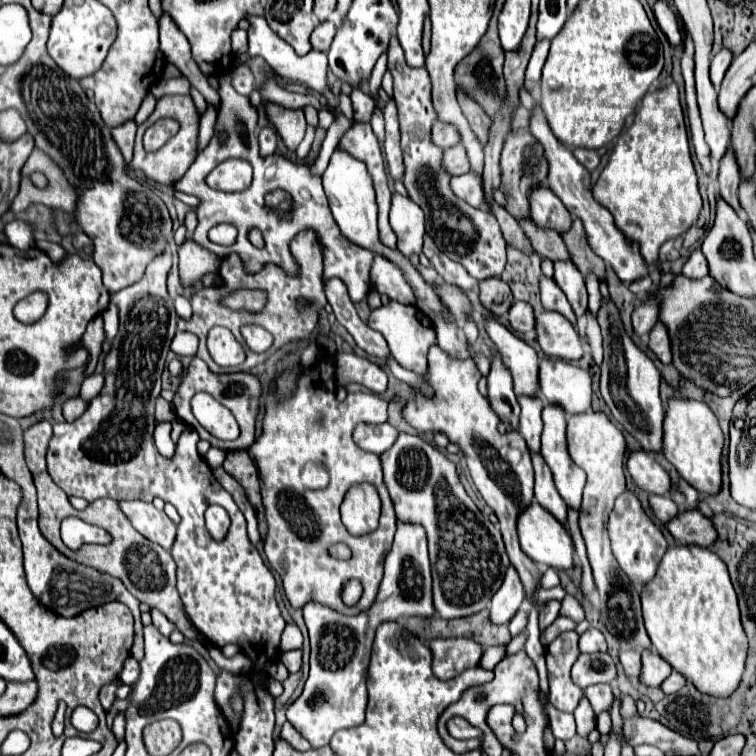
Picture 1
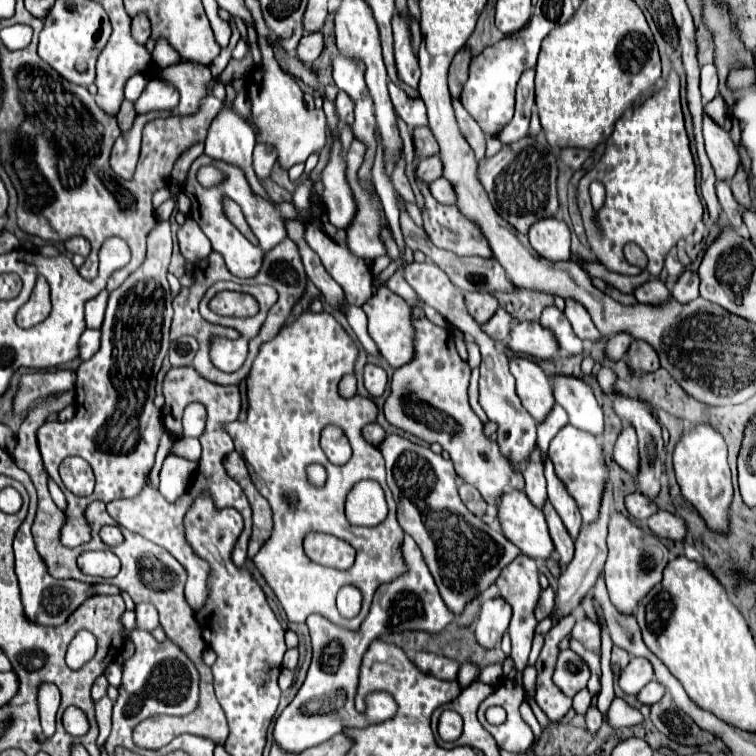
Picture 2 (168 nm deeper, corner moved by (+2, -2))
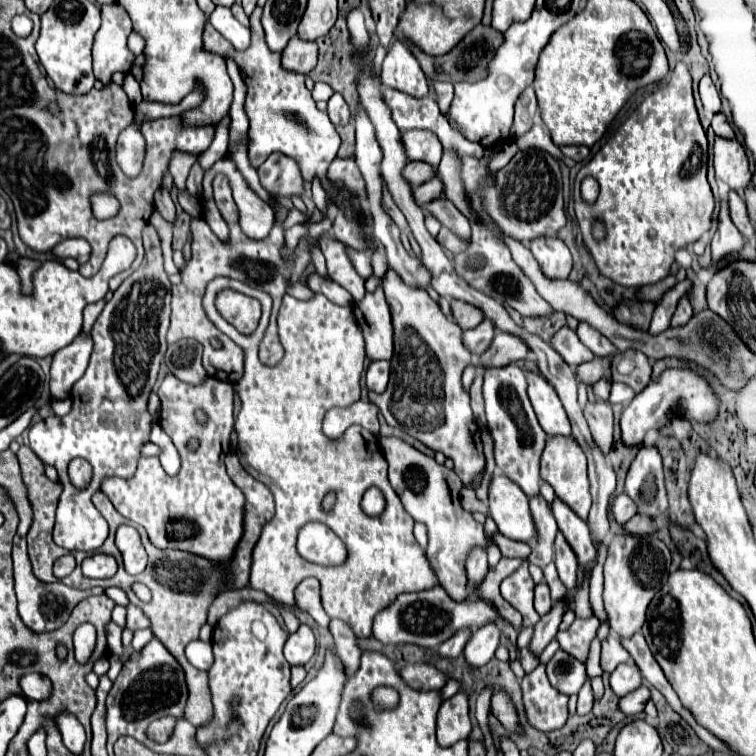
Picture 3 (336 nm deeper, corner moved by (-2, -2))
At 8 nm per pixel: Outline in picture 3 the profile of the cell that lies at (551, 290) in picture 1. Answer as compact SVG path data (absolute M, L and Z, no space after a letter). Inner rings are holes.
M567 326L561 328L555 336L553 336L553 348L563 356L563 360L569 364L569 366L577 366L577 364L583 364L583 362L589 362L593 360L593 352L589 352L589 348L585 348L581 344L581 340L577 338L577 334L573 330L569 330Z

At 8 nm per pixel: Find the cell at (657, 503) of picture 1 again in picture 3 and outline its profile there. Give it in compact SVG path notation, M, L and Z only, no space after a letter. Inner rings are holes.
M619 494L619 496L613 498L613 502L611 502L611 516L615 518L617 524L623 526L635 514L637 514L637 506L633 504L633 500L629 500L629 496Z

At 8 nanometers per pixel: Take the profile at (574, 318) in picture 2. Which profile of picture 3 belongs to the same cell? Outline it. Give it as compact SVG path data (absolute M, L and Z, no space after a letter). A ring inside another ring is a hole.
M581 322L577 328L577 336L579 340L595 354L601 358L611 358L617 354L617 348L613 348L613 344L609 344L609 340L605 340L605 336L601 336L595 328L591 328L589 324Z

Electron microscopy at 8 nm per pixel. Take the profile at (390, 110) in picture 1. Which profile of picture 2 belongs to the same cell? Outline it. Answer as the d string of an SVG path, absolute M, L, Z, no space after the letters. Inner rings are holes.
M403 152L399 154L399 160L395 162L395 166L393 166L389 178L391 178L393 188L403 196L403 200L415 202L415 198L413 198L413 188L411 188L411 184L409 184L407 174L405 174L405 154L403 154Z

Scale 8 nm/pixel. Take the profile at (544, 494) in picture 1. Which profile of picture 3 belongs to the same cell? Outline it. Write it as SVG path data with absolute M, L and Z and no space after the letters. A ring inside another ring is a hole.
M561 532L555 538L555 564L563 586L573 592L577 588L577 558Z

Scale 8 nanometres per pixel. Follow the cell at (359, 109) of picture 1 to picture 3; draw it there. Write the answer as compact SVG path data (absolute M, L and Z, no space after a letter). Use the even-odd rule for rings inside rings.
M333 94L327 102L327 114L335 126L347 126L351 122L351 114L347 108L347 102L341 94Z

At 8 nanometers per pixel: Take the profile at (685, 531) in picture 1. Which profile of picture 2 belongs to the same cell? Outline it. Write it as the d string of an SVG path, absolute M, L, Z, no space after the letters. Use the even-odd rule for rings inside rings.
M657 512L647 520L647 526L659 536L659 538L669 538L675 542L685 542L685 520L681 516L671 514L671 512Z

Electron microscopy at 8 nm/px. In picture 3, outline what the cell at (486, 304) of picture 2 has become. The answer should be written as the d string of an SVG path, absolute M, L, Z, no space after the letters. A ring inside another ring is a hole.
M453 300L451 302L451 312L453 312L453 320L461 330L469 330L473 326L477 326L483 320L481 310L477 310L471 304L465 304L461 300Z

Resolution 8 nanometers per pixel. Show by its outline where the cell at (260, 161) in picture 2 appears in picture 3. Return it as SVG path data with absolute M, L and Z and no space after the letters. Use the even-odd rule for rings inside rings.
M281 152L271 154L259 166L259 178L263 188L275 198L291 198L303 194L303 176L297 162Z

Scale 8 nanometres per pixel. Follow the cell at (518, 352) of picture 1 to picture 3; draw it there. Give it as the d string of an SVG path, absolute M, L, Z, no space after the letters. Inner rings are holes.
M527 372L527 382L529 382L529 398L541 428L553 436L557 434L569 436L571 424L555 388L549 386L547 380L537 372Z

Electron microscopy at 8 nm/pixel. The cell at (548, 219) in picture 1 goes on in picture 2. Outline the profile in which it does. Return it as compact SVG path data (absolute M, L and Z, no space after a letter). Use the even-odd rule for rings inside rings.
M549 216L545 220L539 220L529 228L529 242L535 248L537 254L545 256L547 260L569 260L569 242L571 242L571 230L569 226L555 218Z

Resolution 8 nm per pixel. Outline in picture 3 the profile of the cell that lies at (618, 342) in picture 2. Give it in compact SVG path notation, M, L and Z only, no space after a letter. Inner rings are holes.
M595 358L595 360L591 360L591 362L585 362L585 364L577 366L577 368L575 368L575 376L577 376L577 380L581 380L583 384L591 386L591 384L595 384L597 380L603 378L603 374L605 374L605 370L609 368L609 364L611 364L611 358Z

